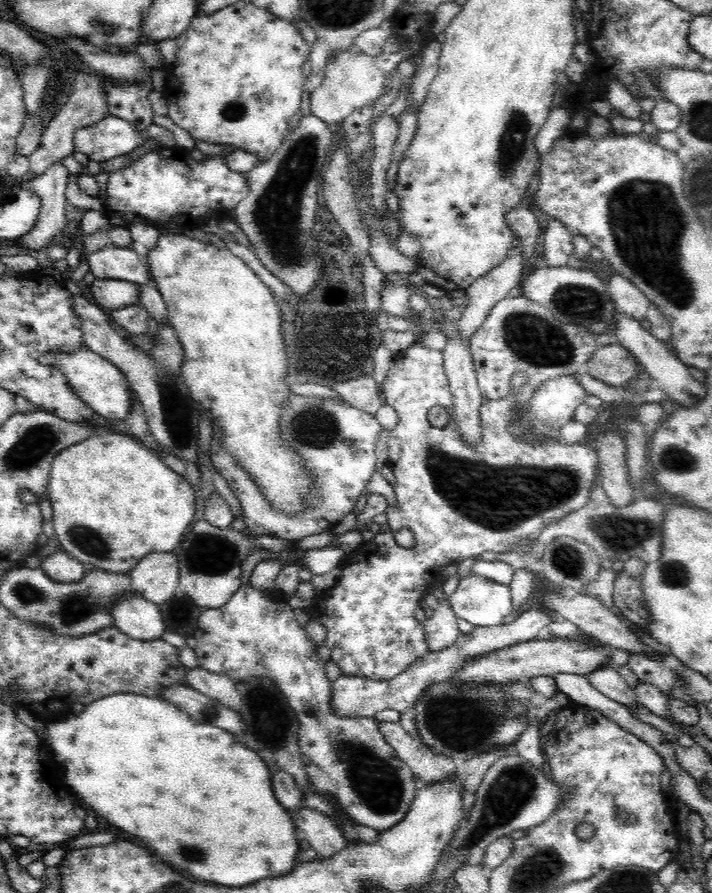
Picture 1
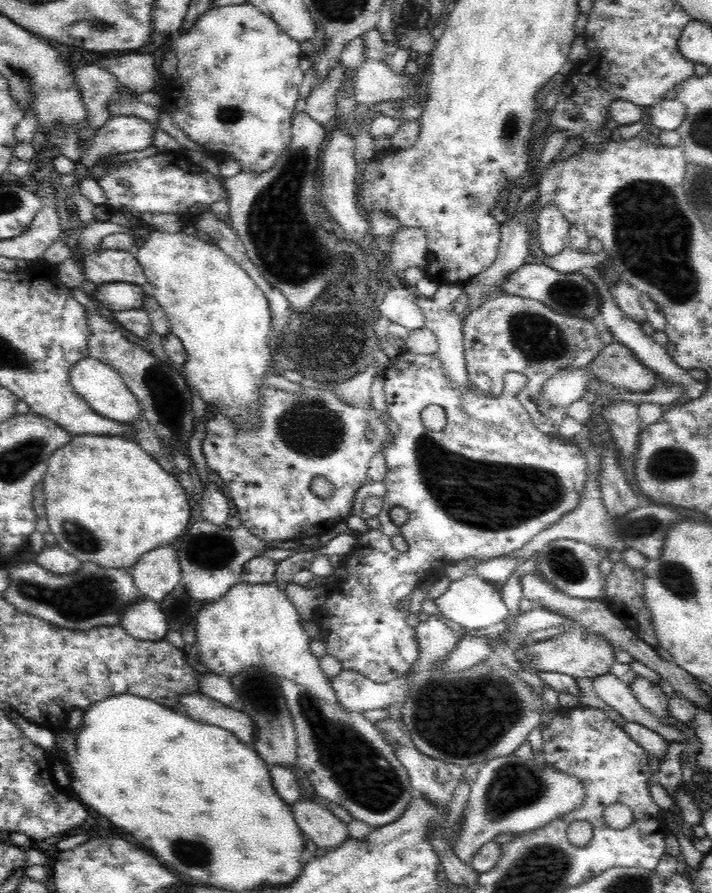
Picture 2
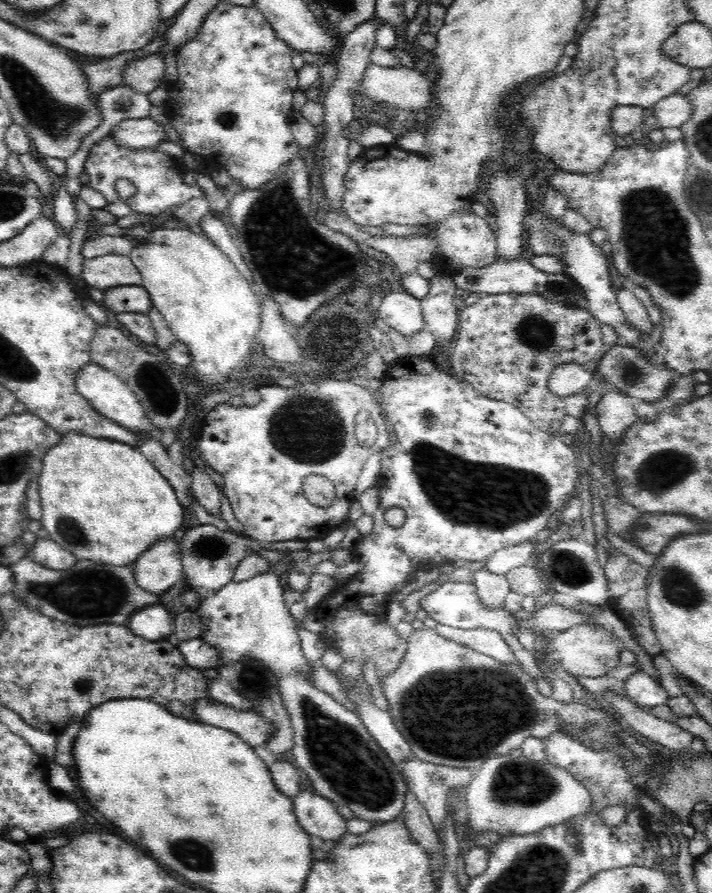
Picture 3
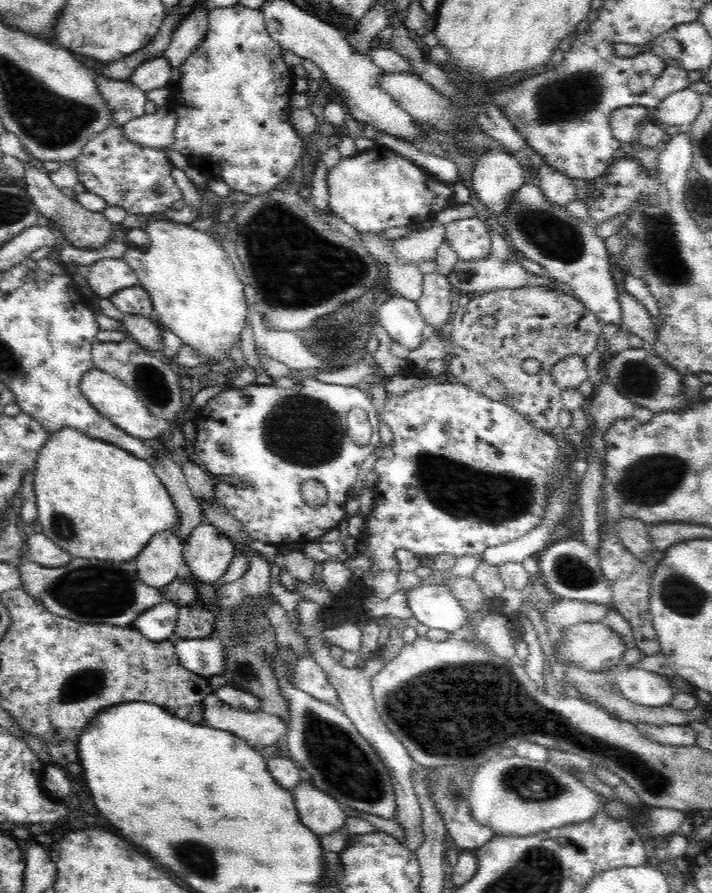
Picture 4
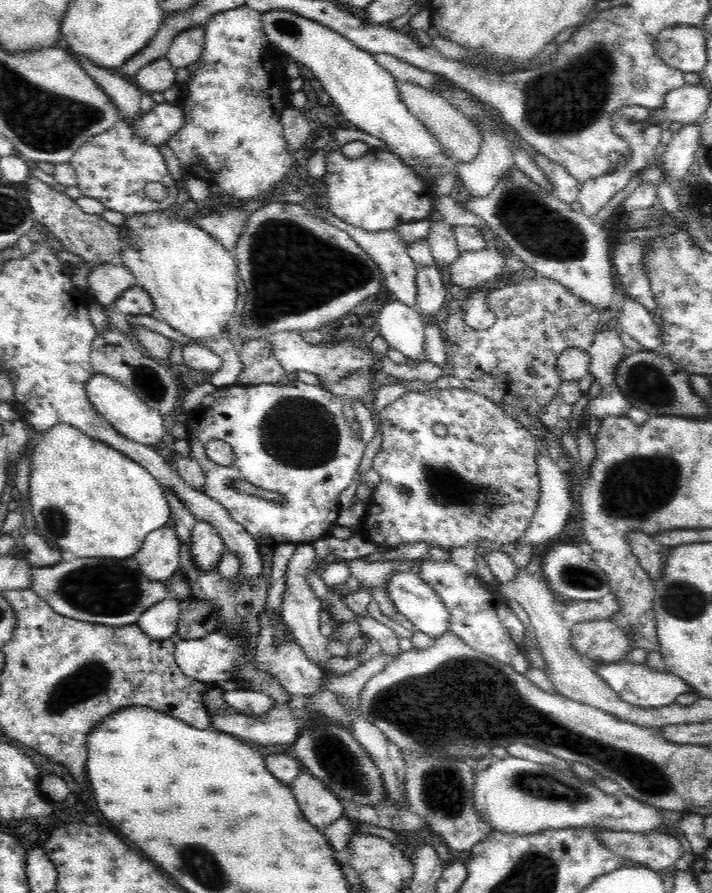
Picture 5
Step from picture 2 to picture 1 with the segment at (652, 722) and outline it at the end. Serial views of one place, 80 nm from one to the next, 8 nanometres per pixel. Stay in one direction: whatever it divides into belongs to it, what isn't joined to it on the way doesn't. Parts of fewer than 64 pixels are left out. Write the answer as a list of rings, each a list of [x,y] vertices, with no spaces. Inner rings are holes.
[[[610,665],[599,666],[596,670],[586,675],[587,679],[592,683],[592,686],[602,692],[602,694],[617,700],[627,710],[631,710],[637,703],[635,689],[628,687],[628,684]]]

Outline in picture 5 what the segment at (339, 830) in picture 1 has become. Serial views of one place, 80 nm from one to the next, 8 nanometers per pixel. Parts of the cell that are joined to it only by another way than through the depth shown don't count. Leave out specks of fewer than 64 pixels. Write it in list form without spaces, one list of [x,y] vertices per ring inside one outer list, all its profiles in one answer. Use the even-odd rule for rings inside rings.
[[[303,769],[290,787],[306,820],[320,831],[345,816],[343,802],[312,772]]]

